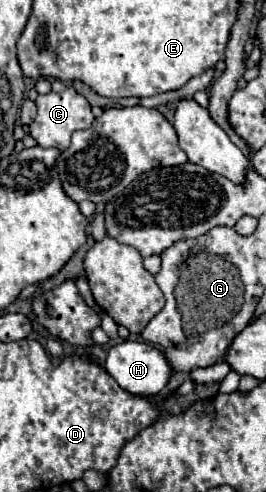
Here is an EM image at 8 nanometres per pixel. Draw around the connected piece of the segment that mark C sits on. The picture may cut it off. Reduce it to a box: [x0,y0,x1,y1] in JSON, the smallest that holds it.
[29,86,95,150]

